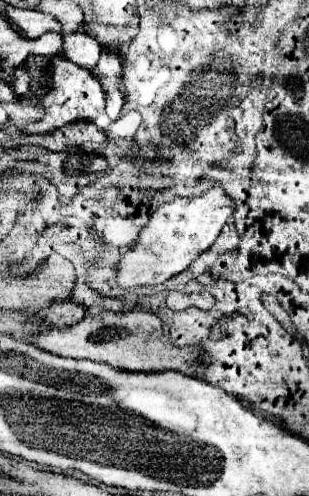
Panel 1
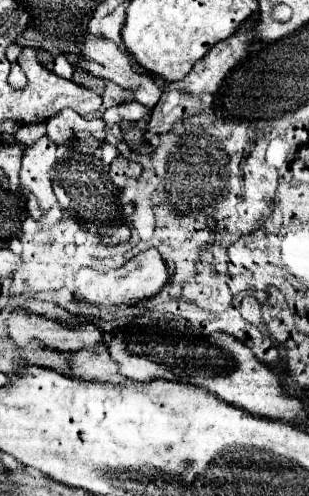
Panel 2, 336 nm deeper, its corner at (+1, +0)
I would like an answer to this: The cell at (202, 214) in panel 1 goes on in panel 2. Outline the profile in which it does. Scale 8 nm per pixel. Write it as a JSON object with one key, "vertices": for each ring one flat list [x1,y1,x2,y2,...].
{"vertices":[[146,249,142,253,138,253,136,257,132,257,130,261,126,261,126,265,118,267,118,269,110,269,110,271,96,271,92,267,84,267,76,273,76,281,74,281,74,295,82,301,82,303,90,303,102,309,108,307,128,307,136,301,148,299,152,295,156,295,158,291,162,291,168,281,170,281,172,273,166,265,166,261,162,259,162,255,158,253,158,249]]}

